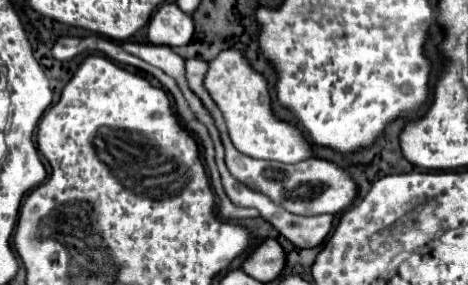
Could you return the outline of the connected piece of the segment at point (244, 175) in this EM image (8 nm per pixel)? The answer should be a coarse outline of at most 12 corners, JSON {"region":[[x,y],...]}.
{"region":[[186,60],[190,88],[216,120],[238,182],[300,216],[338,214],[358,186],[344,166],[252,160],[232,148],[204,92],[208,62]]}

